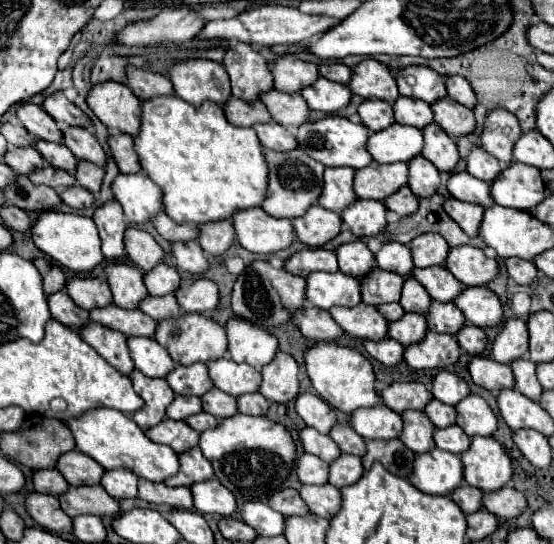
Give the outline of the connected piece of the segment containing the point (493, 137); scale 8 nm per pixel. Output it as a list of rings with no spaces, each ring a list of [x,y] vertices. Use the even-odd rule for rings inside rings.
[[[493,109],[487,113],[483,131],[481,131],[481,147],[497,157],[503,165],[511,163],[511,149],[521,135],[519,121],[507,109]]]

